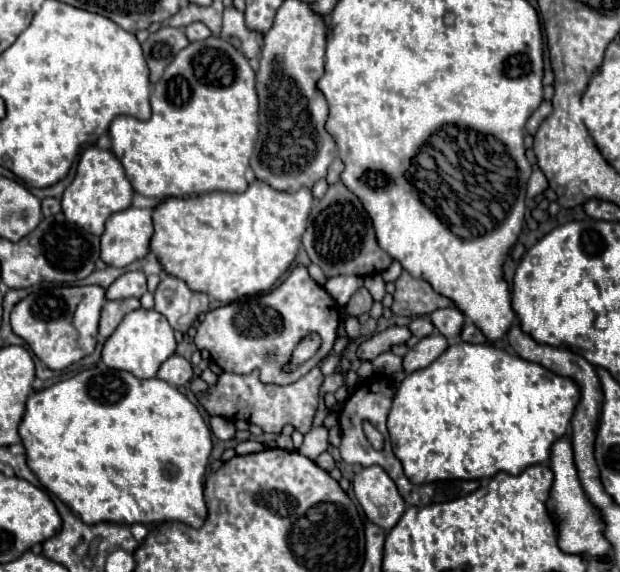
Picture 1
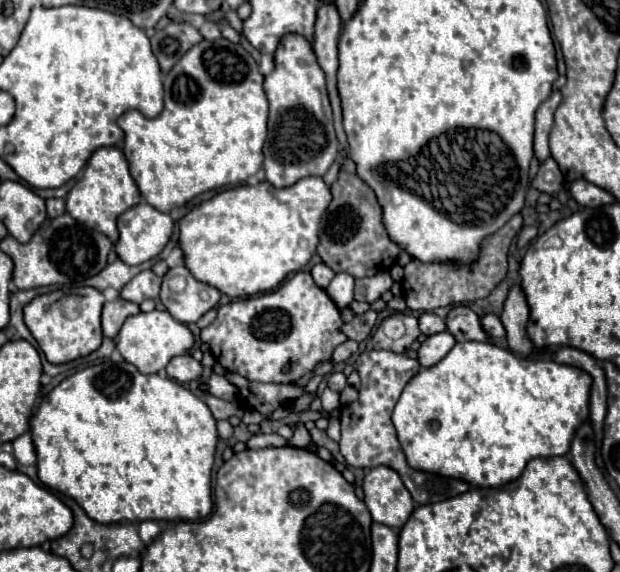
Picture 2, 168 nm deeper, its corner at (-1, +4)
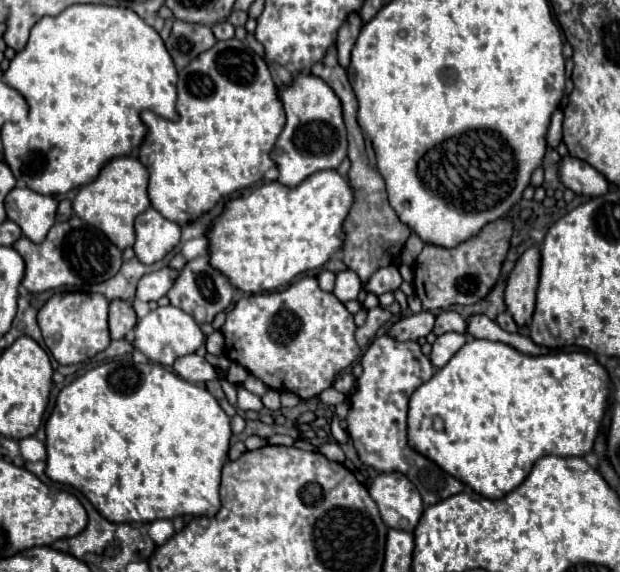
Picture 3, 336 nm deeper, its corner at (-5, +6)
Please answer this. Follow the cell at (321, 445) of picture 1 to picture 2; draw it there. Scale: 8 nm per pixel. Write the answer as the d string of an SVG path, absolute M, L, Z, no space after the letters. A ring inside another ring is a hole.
M297 423L295 425L295 431L293 431L293 437L291 437L291 445L299 445L299 447L307 447L311 441L309 437L309 431L305 429L303 423Z

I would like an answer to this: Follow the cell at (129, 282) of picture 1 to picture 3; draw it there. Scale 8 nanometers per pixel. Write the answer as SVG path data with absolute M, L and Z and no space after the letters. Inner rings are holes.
M163 267L159 271L143 275L141 281L137 283L135 299L139 299L139 301L159 301L161 297L167 295L167 291L175 283L177 275L179 273L175 269L171 269L171 267Z

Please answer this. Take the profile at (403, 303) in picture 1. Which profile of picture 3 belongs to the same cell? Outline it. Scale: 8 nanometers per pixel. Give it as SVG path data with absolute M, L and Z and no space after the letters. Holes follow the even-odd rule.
M509 217L497 219L481 229L473 239L459 243L453 249L425 245L413 267L413 289L421 299L425 311L447 309L451 305L475 305L495 285L501 273L501 265L509 251L509 239L513 235L513 221Z

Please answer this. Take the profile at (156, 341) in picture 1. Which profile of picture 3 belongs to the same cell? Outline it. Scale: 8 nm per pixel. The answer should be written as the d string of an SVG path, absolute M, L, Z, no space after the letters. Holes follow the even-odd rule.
M167 305L167 307L157 307L155 311L149 311L143 319L137 321L133 347L139 349L149 361L163 365L163 367L171 367L177 357L195 353L201 347L203 339L205 339L205 335L201 333L199 325L193 321L193 317L189 313L185 313L173 305Z

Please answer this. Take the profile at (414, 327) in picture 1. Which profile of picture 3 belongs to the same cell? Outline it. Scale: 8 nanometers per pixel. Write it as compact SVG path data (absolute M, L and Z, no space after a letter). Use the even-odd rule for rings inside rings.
M441 311L441 313L437 313L433 333L435 335L443 335L447 331L465 333L465 327L467 327L467 323L465 323L465 319L461 319L459 313L455 313L455 311Z

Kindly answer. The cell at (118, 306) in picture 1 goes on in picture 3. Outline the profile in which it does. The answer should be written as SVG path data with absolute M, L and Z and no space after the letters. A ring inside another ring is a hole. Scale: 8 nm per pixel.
M115 299L109 305L109 331L111 339L123 339L137 323L133 305L123 299Z

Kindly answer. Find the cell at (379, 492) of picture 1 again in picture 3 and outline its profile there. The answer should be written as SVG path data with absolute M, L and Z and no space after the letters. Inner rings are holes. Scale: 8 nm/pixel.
M379 473L369 487L369 495L377 503L381 511L381 519L387 527L401 529L401 531L413 531L421 513L423 513L423 501L413 487L413 483L397 473Z

